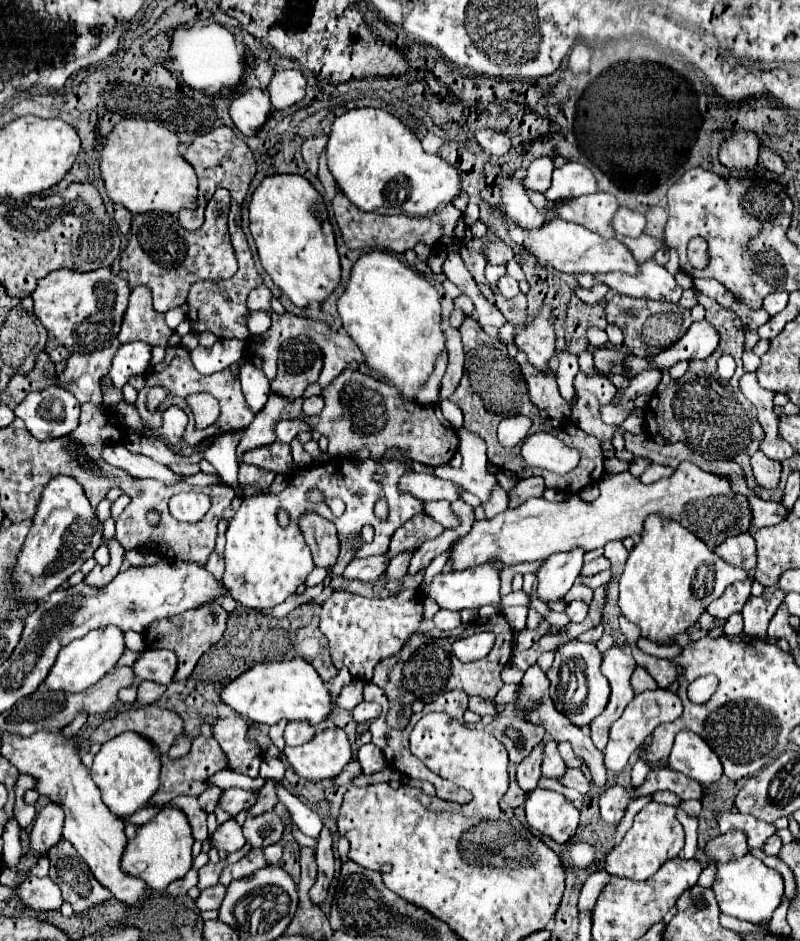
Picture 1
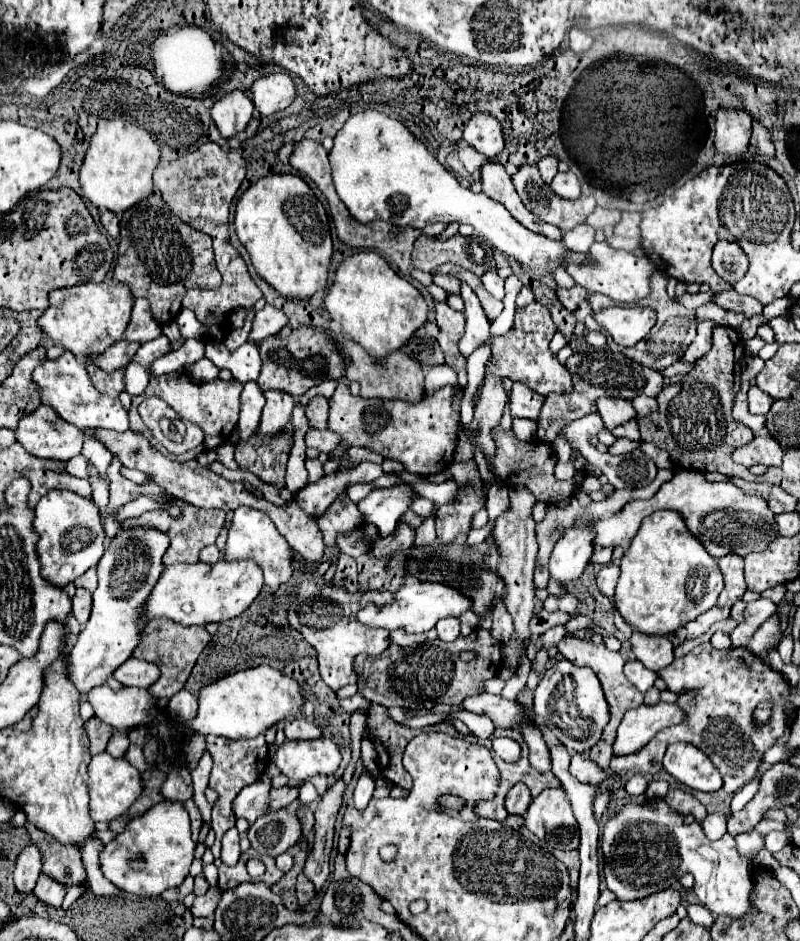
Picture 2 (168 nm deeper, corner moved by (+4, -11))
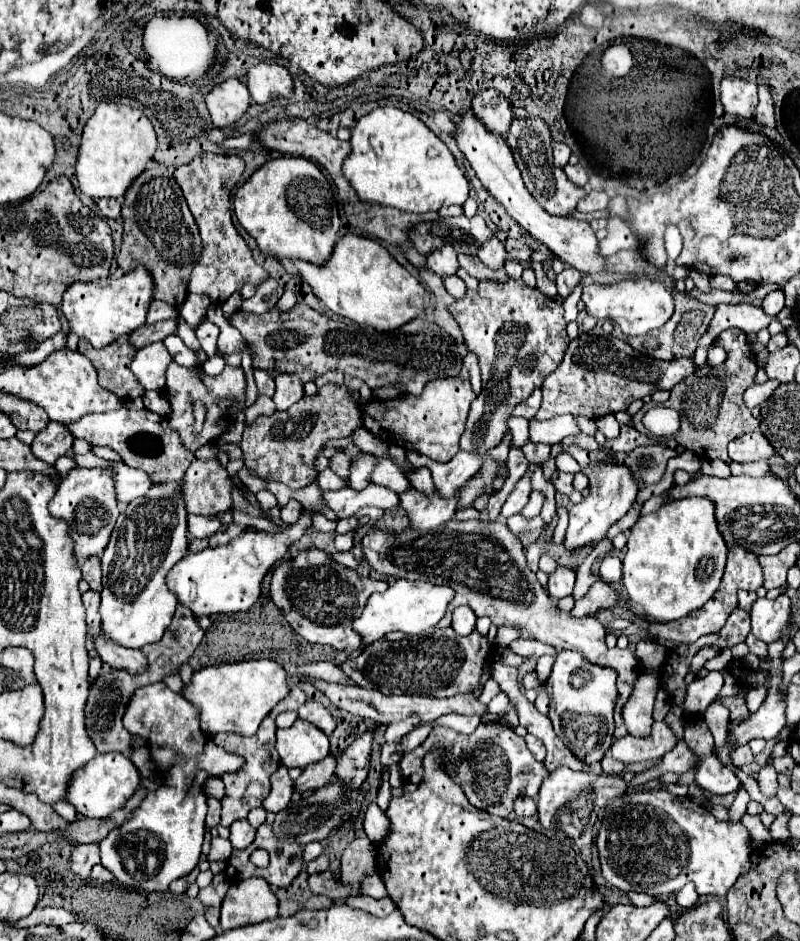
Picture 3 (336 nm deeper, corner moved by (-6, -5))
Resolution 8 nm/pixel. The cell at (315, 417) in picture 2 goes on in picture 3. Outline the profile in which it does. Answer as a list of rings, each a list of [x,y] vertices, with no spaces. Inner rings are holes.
[[[323,386],[315,396],[303,396],[289,410],[259,416],[245,428],[241,440],[245,466],[263,480],[277,480],[291,490],[299,490],[317,478],[313,460],[321,446],[331,438],[347,438],[357,426],[361,426],[361,414],[353,404],[347,386]]]

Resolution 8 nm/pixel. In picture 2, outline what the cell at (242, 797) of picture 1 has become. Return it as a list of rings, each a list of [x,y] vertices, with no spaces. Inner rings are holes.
[[[263,774],[259,780],[249,784],[247,788],[243,788],[239,792],[237,800],[233,802],[233,810],[235,810],[237,818],[245,818],[253,824],[259,816],[267,814],[269,792],[271,792],[271,776],[269,774]]]

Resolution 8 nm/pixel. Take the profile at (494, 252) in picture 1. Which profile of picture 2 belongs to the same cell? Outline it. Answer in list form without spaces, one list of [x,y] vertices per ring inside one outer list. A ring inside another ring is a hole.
[[[423,234],[415,240],[411,260],[413,266],[423,272],[433,272],[437,266],[445,262],[455,262],[475,272],[477,276],[481,276],[491,264],[495,266],[491,246],[475,234],[469,238],[455,234],[447,240],[439,240]]]

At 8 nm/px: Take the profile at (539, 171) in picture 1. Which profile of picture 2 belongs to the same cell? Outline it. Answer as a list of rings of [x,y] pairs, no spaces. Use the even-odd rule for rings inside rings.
[[[545,156],[539,160],[539,172],[541,172],[541,178],[545,184],[551,184],[553,176],[557,174],[557,158],[555,156]]]

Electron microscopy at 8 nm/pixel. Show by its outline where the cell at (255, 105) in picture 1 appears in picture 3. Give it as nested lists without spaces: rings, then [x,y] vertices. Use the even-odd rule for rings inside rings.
[[[229,78],[221,84],[217,84],[207,96],[205,96],[207,108],[211,112],[211,120],[217,128],[233,126],[249,108],[251,92],[247,90],[243,80]]]

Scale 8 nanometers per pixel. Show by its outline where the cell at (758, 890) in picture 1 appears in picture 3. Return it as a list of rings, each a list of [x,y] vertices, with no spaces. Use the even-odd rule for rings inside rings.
[[[643,790],[643,792],[631,792],[631,794],[625,794],[625,796],[619,796],[615,798],[609,806],[607,806],[607,814],[605,814],[605,820],[601,824],[601,830],[599,830],[599,838],[597,838],[597,846],[599,846],[599,858],[601,858],[601,872],[603,872],[603,878],[619,888],[621,892],[645,892],[645,894],[651,894],[651,896],[663,896],[663,894],[671,894],[671,892],[677,892],[681,890],[687,882],[695,882],[697,886],[697,892],[699,896],[719,896],[719,898],[725,898],[727,892],[733,888],[735,880],[745,874],[749,868],[751,868],[751,836],[749,832],[745,830],[745,826],[741,822],[737,824],[729,824],[729,822],[721,822],[717,820],[705,806],[699,806],[695,804],[691,798],[683,798],[683,796],[673,796],[671,792],[665,792],[665,790]]]

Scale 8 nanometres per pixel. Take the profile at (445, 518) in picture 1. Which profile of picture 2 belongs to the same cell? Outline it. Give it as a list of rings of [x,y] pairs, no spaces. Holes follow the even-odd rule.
[[[417,496],[417,498],[411,502],[411,510],[413,510],[415,514],[419,514],[421,518],[427,518],[427,516],[433,512],[433,508],[435,508],[435,504],[433,504],[431,500],[427,500],[427,498],[421,498],[421,496]]]

